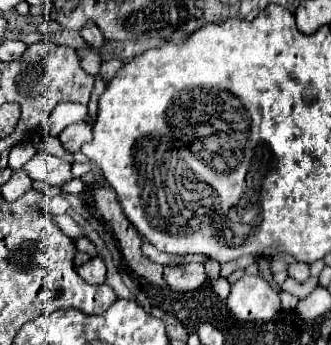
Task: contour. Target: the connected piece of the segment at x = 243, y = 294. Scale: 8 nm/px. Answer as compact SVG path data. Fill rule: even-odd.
M243 275L231 285L227 307L241 321L269 321L279 313L281 297L265 279Z

